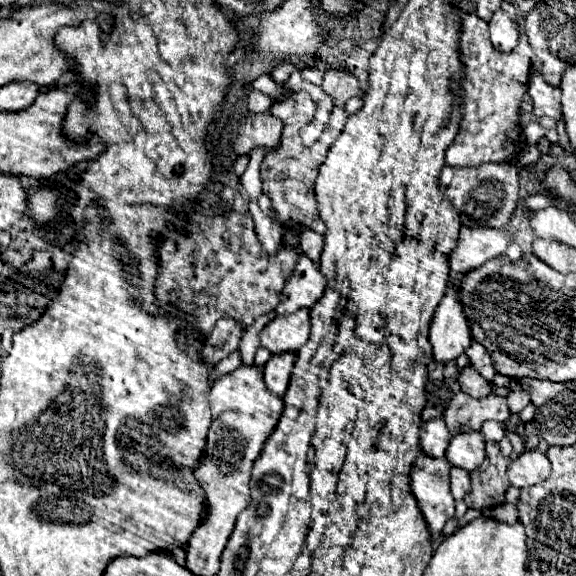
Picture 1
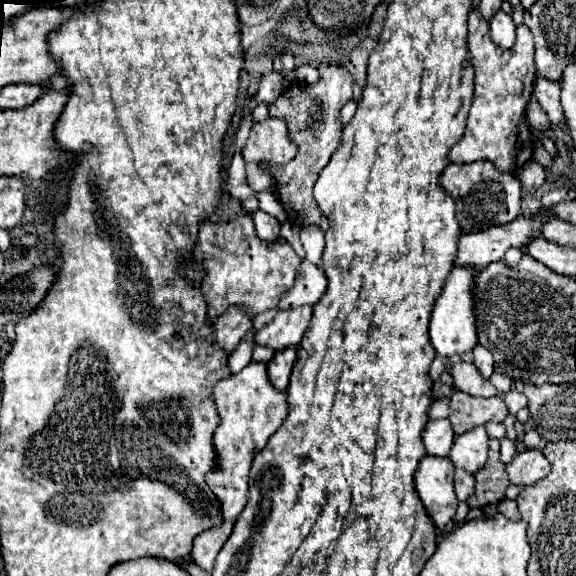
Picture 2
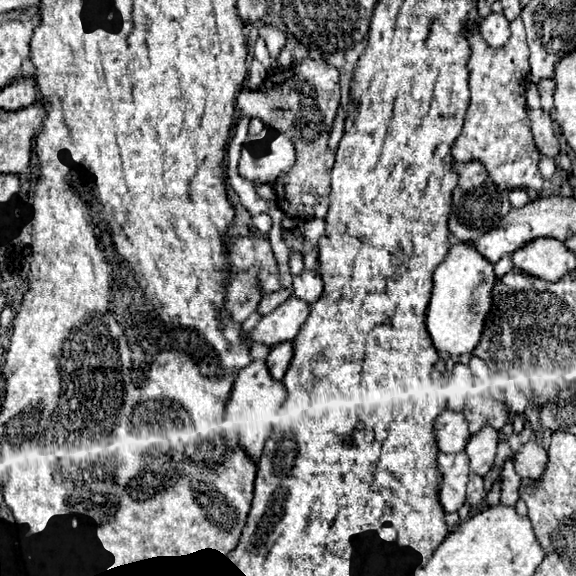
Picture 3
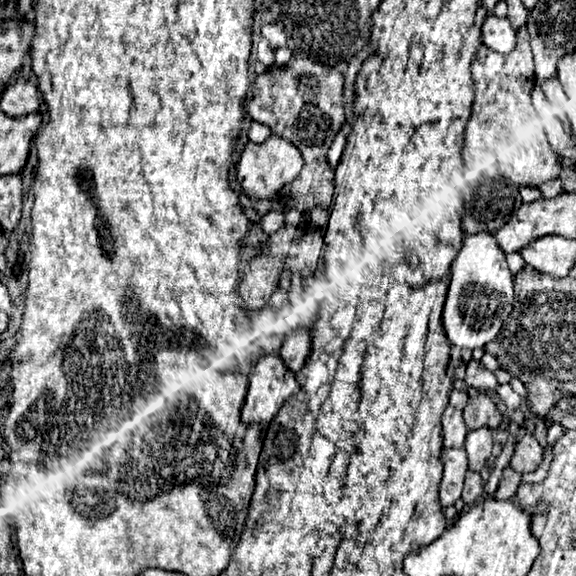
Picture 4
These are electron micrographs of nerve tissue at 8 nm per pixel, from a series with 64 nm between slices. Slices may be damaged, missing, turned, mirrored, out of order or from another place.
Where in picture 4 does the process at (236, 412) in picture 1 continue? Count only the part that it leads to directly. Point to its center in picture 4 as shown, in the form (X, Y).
(271, 382)

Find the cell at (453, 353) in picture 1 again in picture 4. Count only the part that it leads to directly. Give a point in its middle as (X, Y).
(479, 301)

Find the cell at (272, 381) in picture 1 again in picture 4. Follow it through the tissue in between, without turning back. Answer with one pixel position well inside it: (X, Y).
(297, 349)

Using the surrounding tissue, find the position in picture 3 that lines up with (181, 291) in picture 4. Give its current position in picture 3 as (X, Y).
(177, 289)

